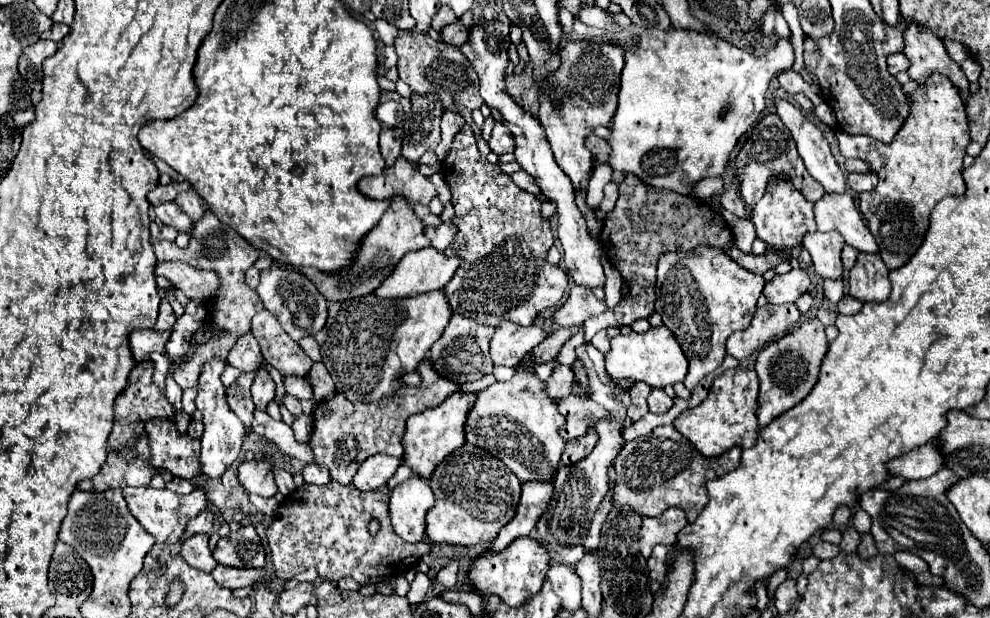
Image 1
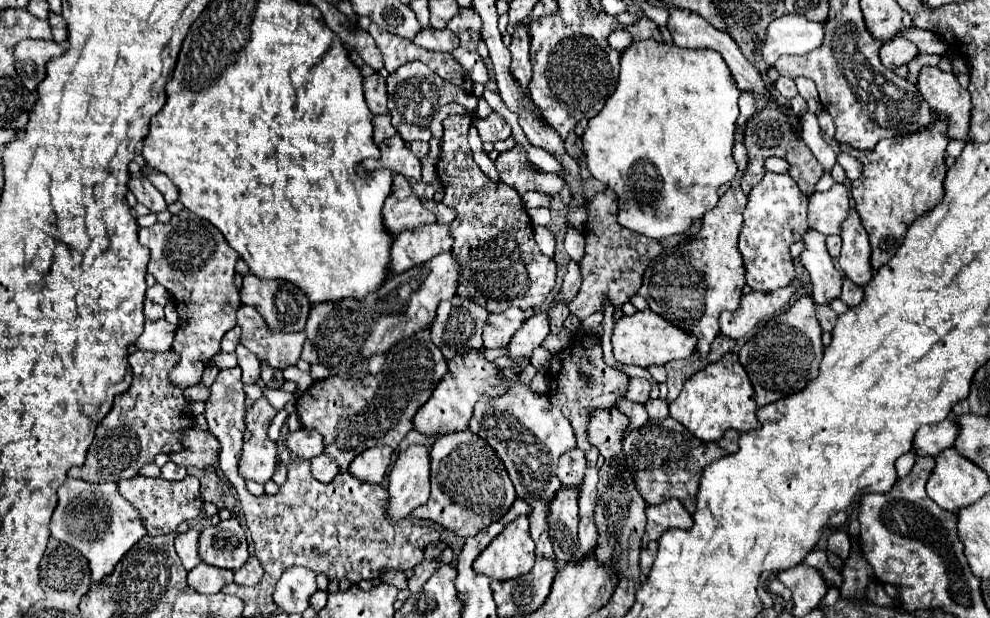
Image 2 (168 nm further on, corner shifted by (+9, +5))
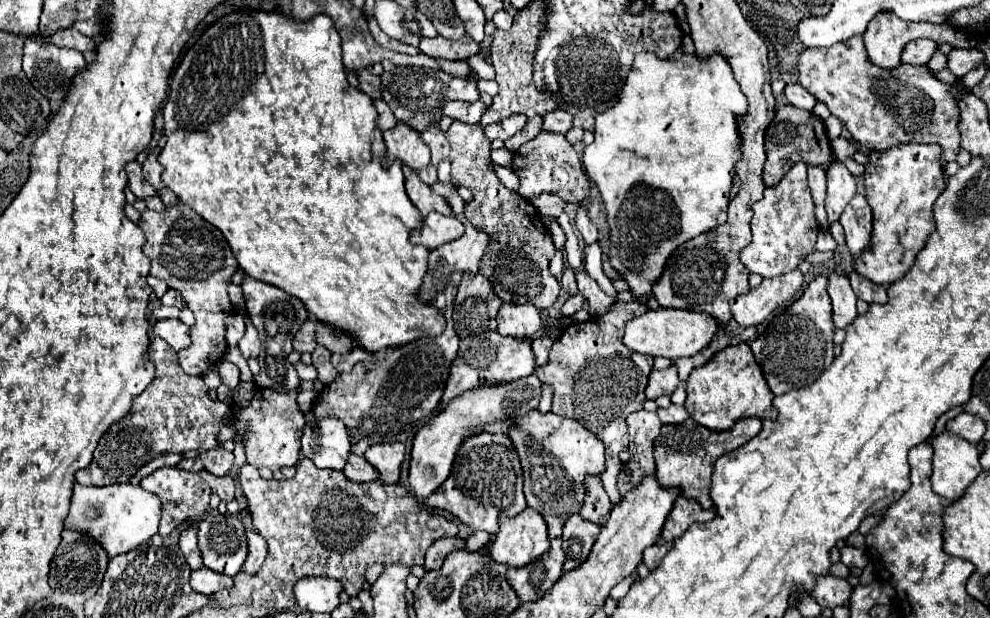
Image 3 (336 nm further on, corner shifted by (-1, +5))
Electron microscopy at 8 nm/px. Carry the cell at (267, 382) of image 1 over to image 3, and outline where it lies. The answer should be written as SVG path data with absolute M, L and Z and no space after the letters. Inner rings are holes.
M247 321L247 331L245 331L243 339L239 341L239 349L241 349L241 353L243 353L245 359L257 357L259 351L261 351L261 343L259 343L259 337L257 337L257 329L253 327L251 321Z

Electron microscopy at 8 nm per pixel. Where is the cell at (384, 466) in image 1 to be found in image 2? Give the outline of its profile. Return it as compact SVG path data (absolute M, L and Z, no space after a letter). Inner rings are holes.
M371 447L369 451L363 451L353 459L353 463L349 465L349 473L365 483L381 483L391 463L391 457L391 447Z

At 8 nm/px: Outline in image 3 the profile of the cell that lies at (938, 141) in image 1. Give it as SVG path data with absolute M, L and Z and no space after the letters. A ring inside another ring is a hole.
M907 143L889 151L873 151L865 167L865 197L873 209L871 243L869 251L853 257L853 269L879 285L899 281L911 269L929 231L933 231L933 203L943 189L945 179L937 147Z

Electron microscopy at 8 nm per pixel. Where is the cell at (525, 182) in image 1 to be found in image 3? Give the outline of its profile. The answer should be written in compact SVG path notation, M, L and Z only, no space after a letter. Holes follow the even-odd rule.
M541 131L535 139L523 143L515 153L513 171L521 181L517 193L527 201L533 201L541 193L555 193L567 203L583 203L589 197L589 179L581 169L581 159L561 133Z

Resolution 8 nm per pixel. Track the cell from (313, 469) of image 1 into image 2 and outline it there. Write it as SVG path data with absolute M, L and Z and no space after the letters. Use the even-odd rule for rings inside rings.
M317 455L315 459L311 459L311 473L317 481L331 483L335 479L335 475L339 473L339 467L337 467L335 459L331 459L327 455Z

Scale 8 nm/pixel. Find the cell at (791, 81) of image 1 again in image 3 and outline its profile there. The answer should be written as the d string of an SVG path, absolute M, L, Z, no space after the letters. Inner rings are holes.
M787 85L785 97L793 107L799 107L799 109L805 109L805 111L811 111L817 103L813 99L813 95L809 95L809 91L805 91L801 85Z

